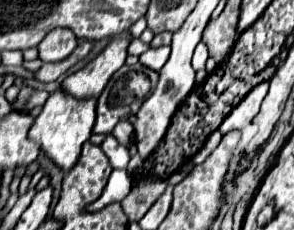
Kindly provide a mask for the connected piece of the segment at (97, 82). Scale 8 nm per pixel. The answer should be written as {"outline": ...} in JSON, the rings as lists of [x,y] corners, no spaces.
{"outline":[[[128,31],[114,35],[100,55],[96,55],[86,67],[64,79],[62,89],[66,89],[74,97],[98,97],[110,77],[124,65],[130,41],[132,35]]]}

